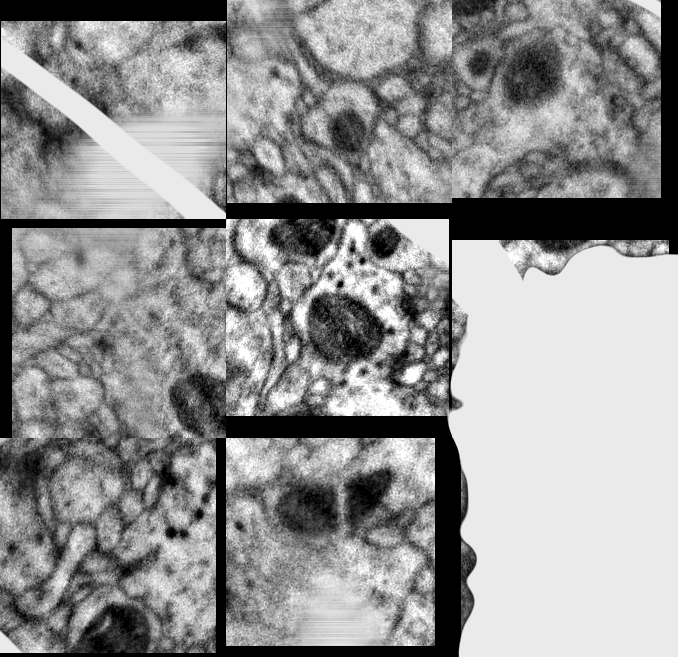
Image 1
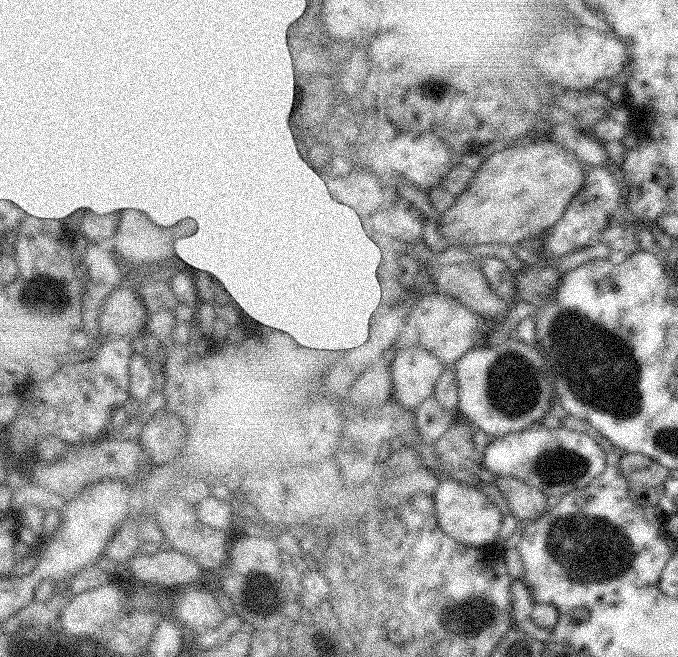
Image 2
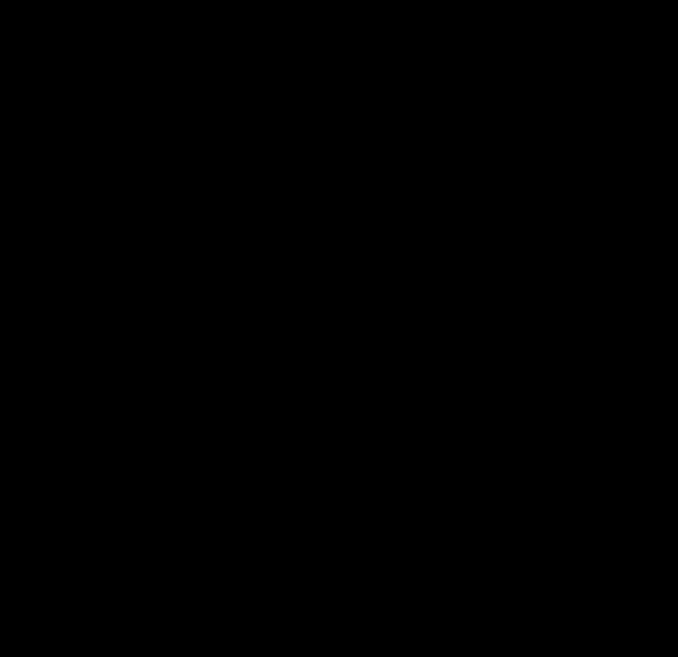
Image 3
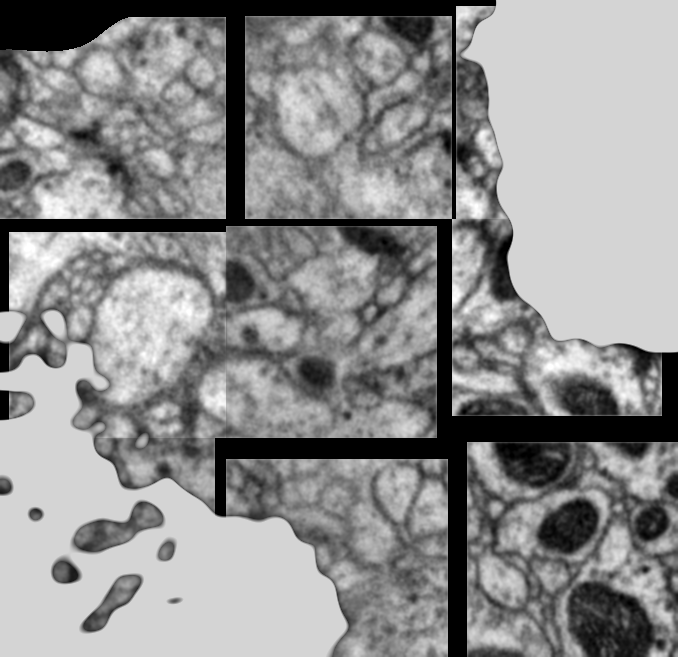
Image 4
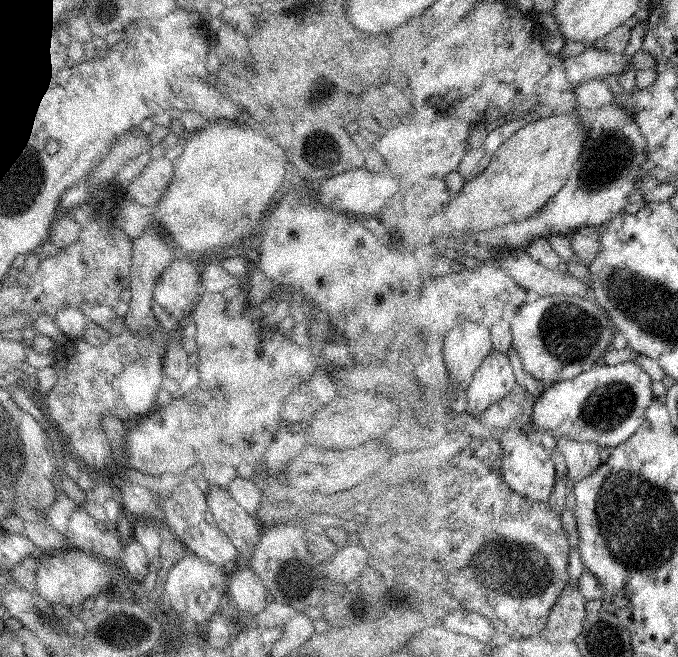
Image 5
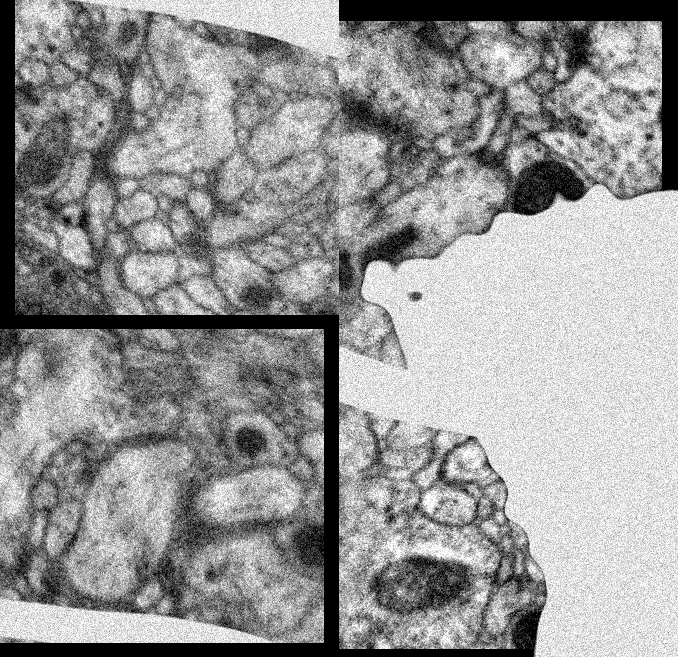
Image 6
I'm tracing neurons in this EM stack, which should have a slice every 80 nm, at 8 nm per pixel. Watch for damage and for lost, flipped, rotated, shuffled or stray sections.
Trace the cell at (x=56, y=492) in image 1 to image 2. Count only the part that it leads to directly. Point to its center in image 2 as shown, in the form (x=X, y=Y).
(x=574, y=61)

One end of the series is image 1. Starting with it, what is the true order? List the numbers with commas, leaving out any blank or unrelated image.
1, 6, 4, 5, 2

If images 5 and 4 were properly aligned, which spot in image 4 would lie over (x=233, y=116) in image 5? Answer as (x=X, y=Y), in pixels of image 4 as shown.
(x=158, y=252)

